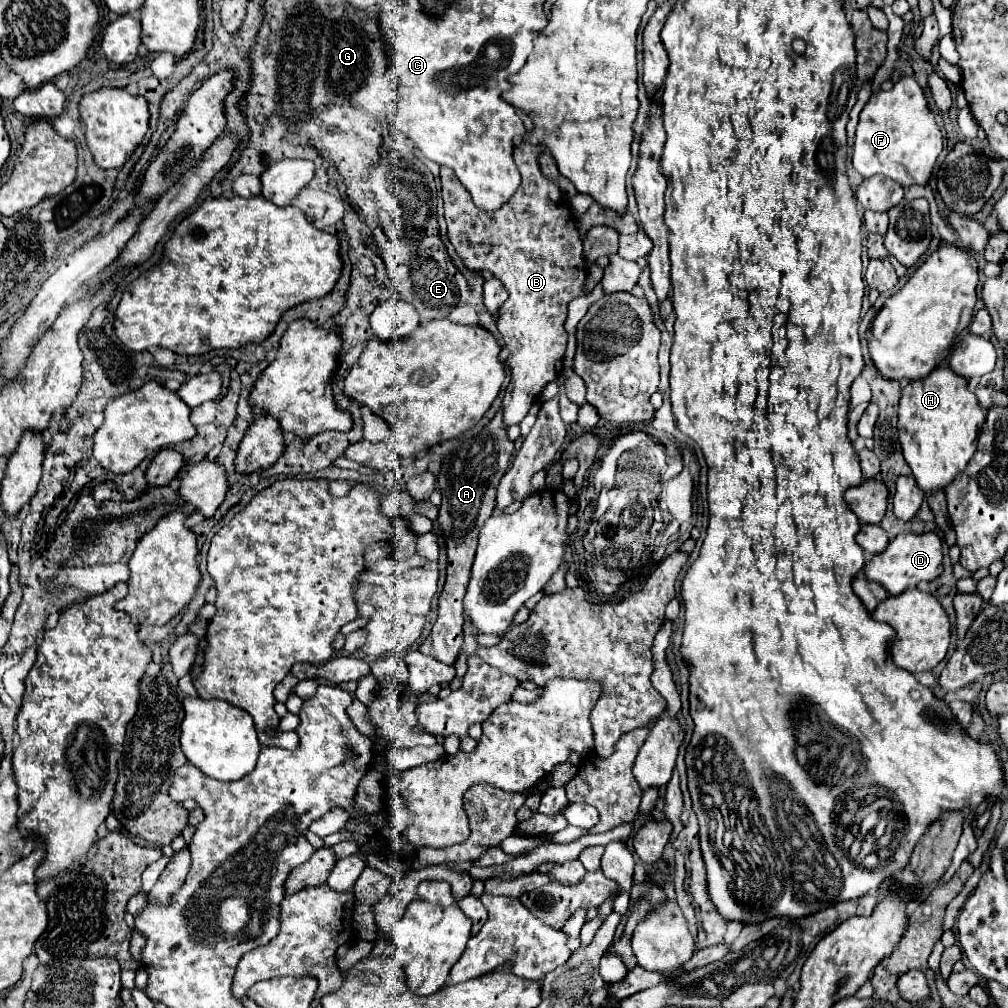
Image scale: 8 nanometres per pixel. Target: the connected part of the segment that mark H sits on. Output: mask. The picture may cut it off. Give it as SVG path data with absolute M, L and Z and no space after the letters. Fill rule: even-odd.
M937 367L935 373L929 373L929 377L909 381L903 387L897 413L897 431L903 457L917 481L911 475L897 479L893 511L897 519L909 521L919 511L925 493L945 489L953 477L967 467L967 461L977 449L977 433L985 421L985 411L981 409L977 397L967 389L967 381L963 377L949 367Z

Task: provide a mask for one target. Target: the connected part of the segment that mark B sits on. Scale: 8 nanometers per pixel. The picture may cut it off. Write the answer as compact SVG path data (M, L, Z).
M519 143L513 147L513 161L517 163L517 169L521 173L521 185L513 193L513 197L497 211L479 211L475 203L471 201L471 195L467 189L457 181L455 173L447 167L441 167L441 195L443 195L443 207L445 207L445 221L447 221L447 233L449 241L453 243L455 251L463 259L467 269L487 269L491 271L505 289L509 291L507 301L499 309L497 329L503 333L505 345L509 349L509 373L511 383L505 391L505 397L501 401L503 409L503 423L505 425L519 425L523 417L529 413L531 405L535 403L535 397L545 389L549 381L557 379L564 369L561 357L565 355L567 347L567 331L565 331L565 319L567 319L567 303L579 295L585 295L585 277L587 267L583 261L583 249L581 249L581 235L577 229L577 221L569 209L567 199L561 195L559 187L551 183L537 165L537 155L543 153L539 147L531 147L527 143Z

